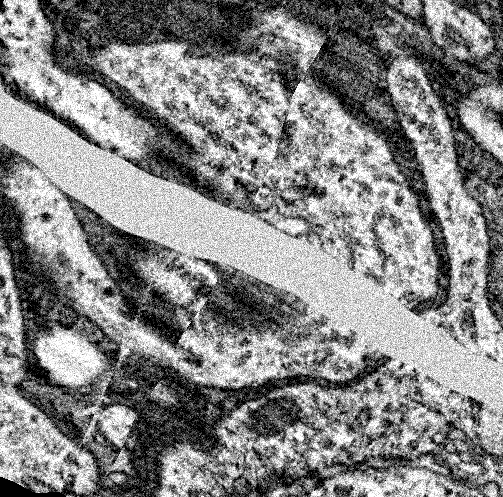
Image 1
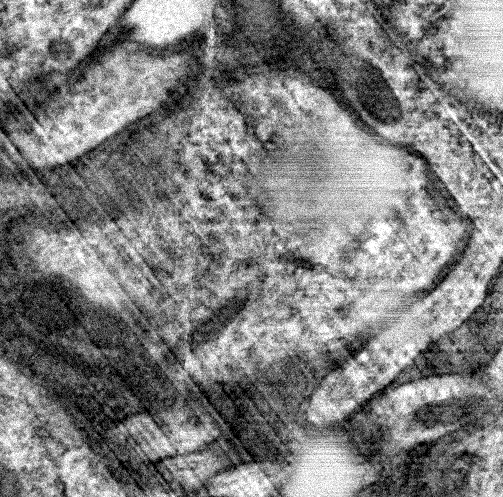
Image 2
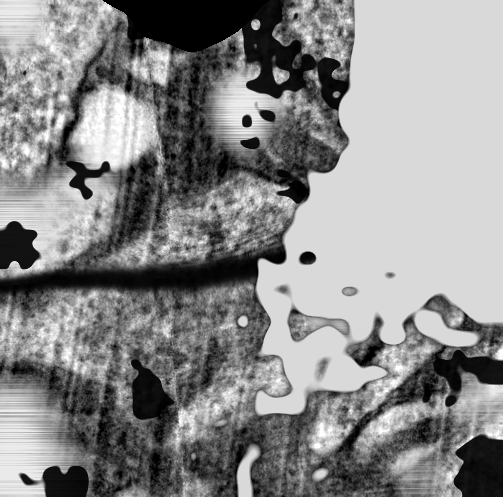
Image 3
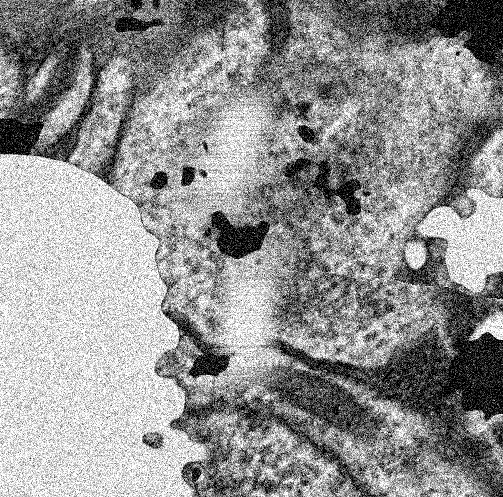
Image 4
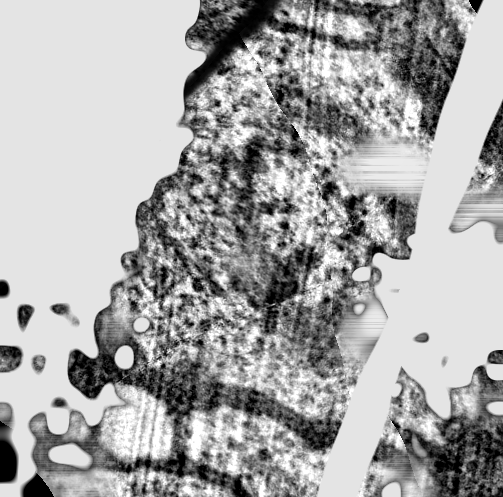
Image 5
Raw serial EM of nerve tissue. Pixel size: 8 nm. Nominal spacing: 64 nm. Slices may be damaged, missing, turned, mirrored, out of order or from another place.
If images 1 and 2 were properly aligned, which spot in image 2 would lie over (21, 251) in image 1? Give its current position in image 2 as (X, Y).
(73, 87)

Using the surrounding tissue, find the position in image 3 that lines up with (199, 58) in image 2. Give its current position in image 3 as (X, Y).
(155, 187)

